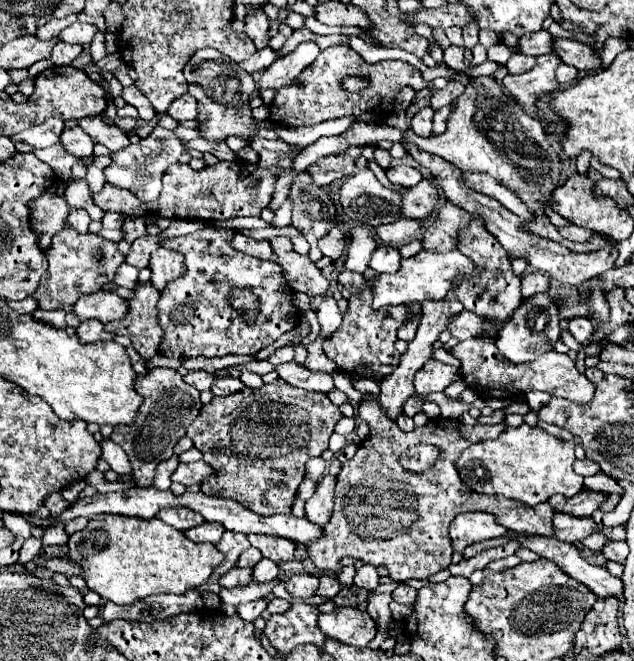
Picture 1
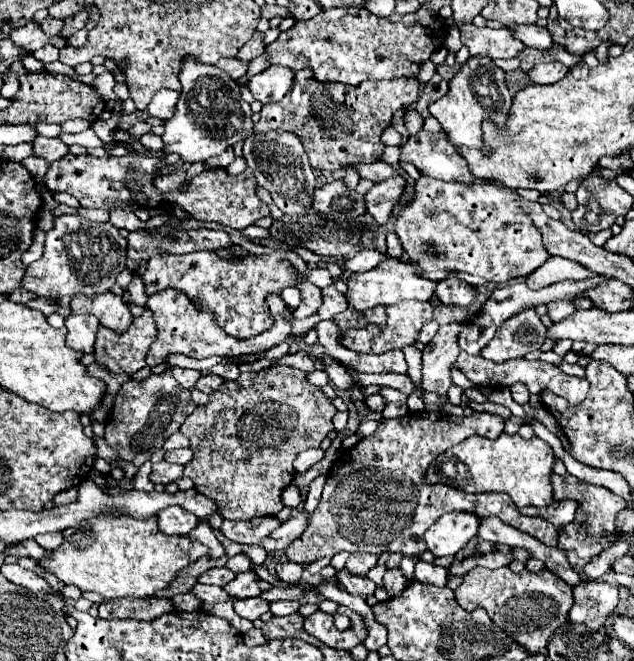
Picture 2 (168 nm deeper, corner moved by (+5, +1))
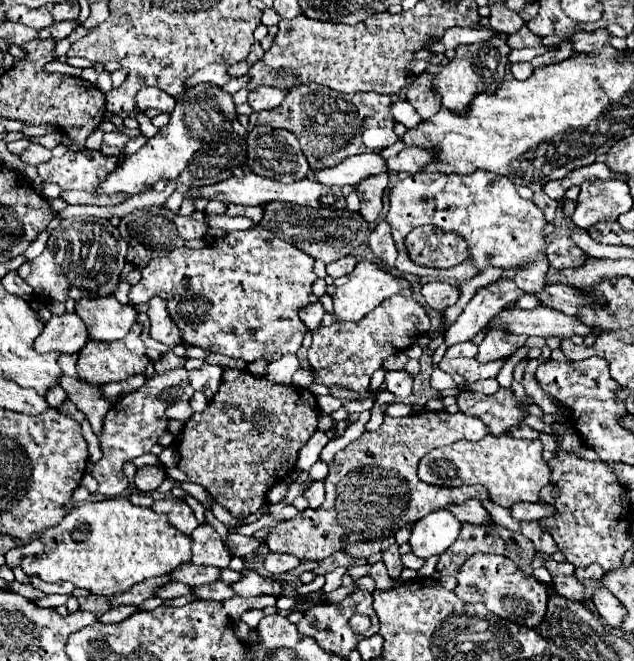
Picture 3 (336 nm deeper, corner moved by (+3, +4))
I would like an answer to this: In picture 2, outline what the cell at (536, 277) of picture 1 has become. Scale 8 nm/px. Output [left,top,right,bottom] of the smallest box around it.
[526,257,594,289]

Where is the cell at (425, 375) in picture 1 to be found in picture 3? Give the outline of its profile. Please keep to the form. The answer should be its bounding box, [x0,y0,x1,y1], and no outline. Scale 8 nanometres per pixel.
[444,278,524,346]

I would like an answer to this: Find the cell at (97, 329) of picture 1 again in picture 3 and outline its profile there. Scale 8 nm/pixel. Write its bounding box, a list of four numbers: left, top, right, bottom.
[36,314,88,352]

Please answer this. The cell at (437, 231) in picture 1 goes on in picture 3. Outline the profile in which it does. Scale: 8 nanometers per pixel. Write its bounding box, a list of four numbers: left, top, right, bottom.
[386,170,546,280]

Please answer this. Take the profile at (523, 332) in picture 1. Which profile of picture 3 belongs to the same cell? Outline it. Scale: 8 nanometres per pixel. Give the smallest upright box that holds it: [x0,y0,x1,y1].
[476,328,526,362]

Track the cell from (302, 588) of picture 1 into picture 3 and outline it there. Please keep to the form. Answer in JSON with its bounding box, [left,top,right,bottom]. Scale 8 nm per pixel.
[264,552,300,574]

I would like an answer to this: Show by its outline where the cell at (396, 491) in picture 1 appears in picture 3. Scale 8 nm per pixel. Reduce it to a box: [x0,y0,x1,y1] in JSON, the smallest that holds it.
[266,410,558,560]

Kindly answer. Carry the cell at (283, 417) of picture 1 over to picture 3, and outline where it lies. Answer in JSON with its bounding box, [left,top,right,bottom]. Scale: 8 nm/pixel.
[176,368,318,520]

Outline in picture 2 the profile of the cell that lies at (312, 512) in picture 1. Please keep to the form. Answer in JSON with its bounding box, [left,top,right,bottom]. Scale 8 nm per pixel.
[262,511,308,551]

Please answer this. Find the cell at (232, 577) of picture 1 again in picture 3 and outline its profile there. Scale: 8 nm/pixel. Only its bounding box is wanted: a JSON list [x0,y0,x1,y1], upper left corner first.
[168,562,220,586]

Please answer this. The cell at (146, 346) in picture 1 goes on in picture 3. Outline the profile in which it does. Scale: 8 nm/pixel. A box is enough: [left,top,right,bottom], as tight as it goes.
[76,324,148,384]

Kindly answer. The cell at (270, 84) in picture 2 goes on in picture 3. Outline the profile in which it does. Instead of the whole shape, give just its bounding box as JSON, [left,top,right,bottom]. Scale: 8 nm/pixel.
[248,86,286,112]

